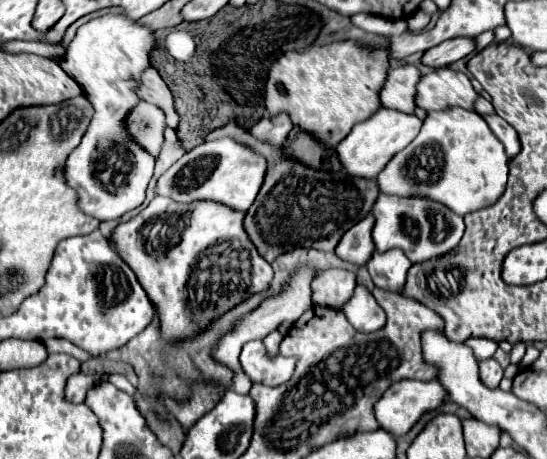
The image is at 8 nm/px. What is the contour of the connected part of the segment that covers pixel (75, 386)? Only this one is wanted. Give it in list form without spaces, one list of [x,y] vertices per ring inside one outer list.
[[[74,373],[74,375],[66,381],[66,387],[64,387],[64,397],[66,397],[66,401],[84,403],[84,397],[86,397],[88,387],[94,385],[98,379],[100,379],[98,375],[88,377],[88,375],[82,375],[82,373]]]

